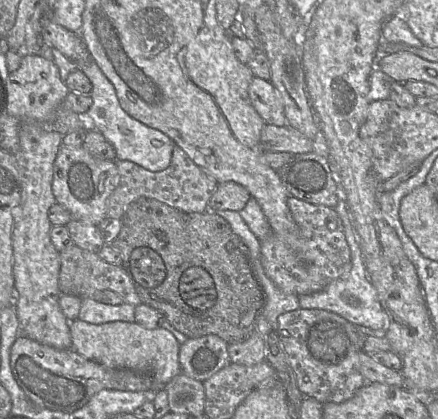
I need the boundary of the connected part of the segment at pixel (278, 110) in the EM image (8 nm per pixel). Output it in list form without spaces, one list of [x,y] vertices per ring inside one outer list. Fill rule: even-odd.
[[[253,76],[249,85],[249,98],[266,124],[288,125],[282,99],[270,81]]]

